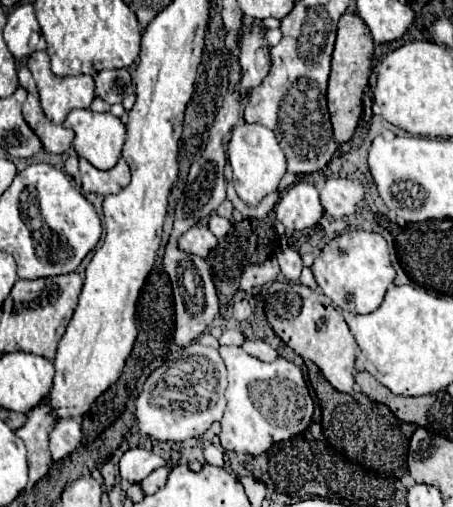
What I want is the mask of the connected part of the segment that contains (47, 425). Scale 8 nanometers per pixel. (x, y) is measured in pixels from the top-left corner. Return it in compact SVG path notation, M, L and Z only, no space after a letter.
M43 401L35 409L27 413L27 423L17 429L17 437L23 439L27 447L27 463L29 463L29 483L27 489L33 489L39 479L43 479L51 467L49 453L49 433L55 427L55 417L49 409L49 403Z

